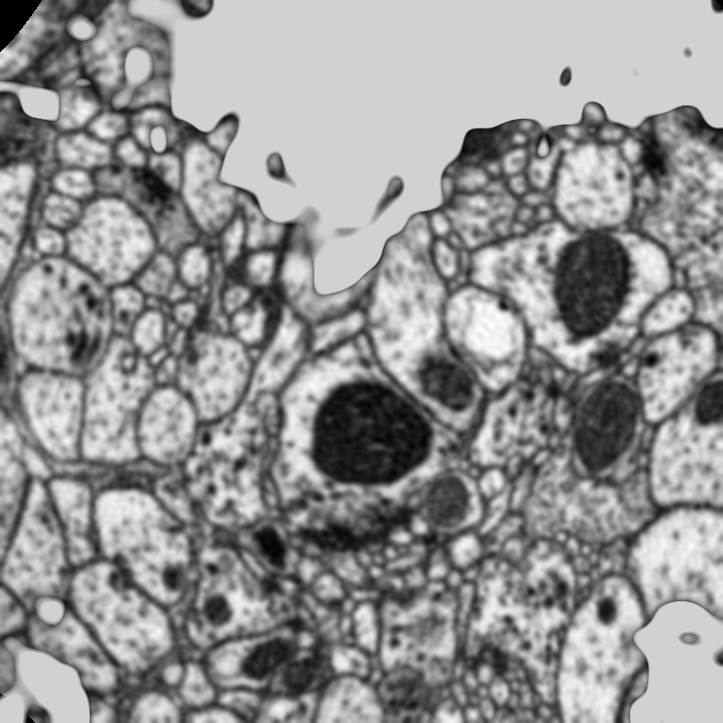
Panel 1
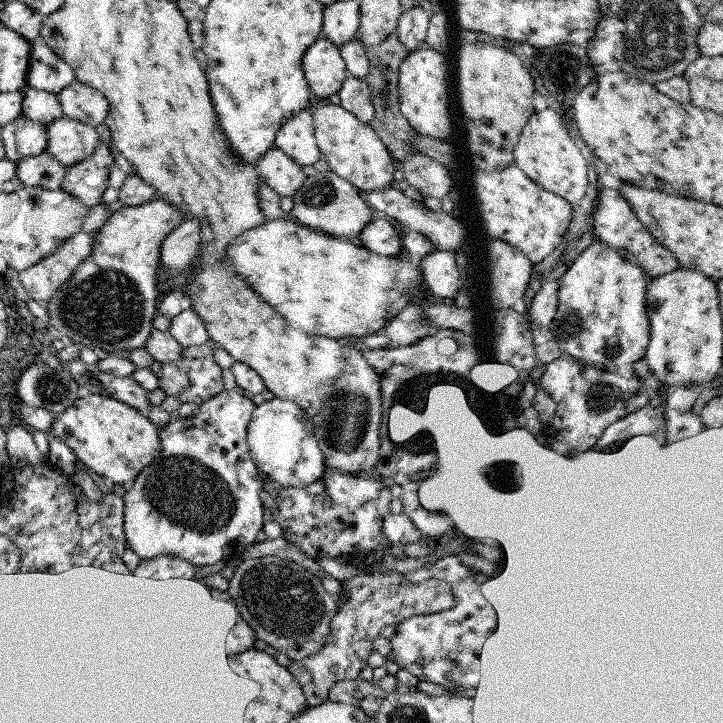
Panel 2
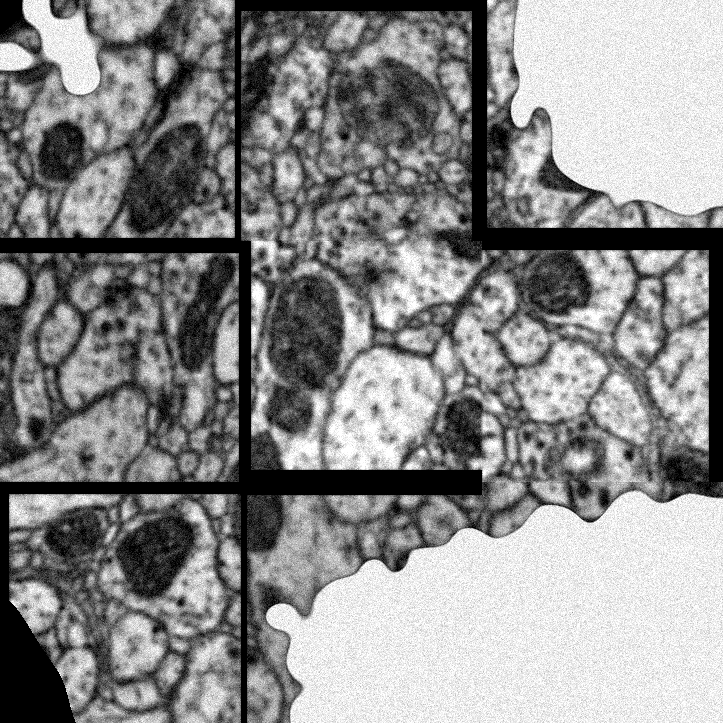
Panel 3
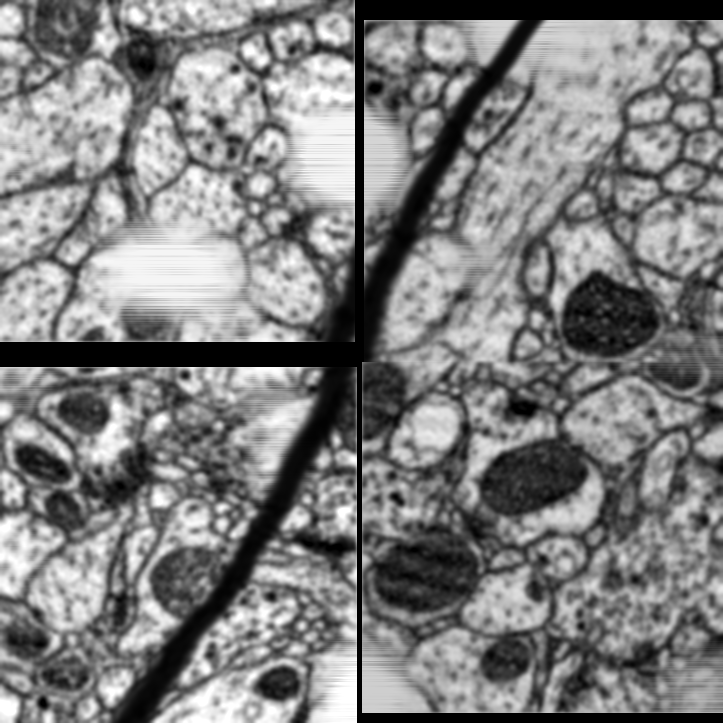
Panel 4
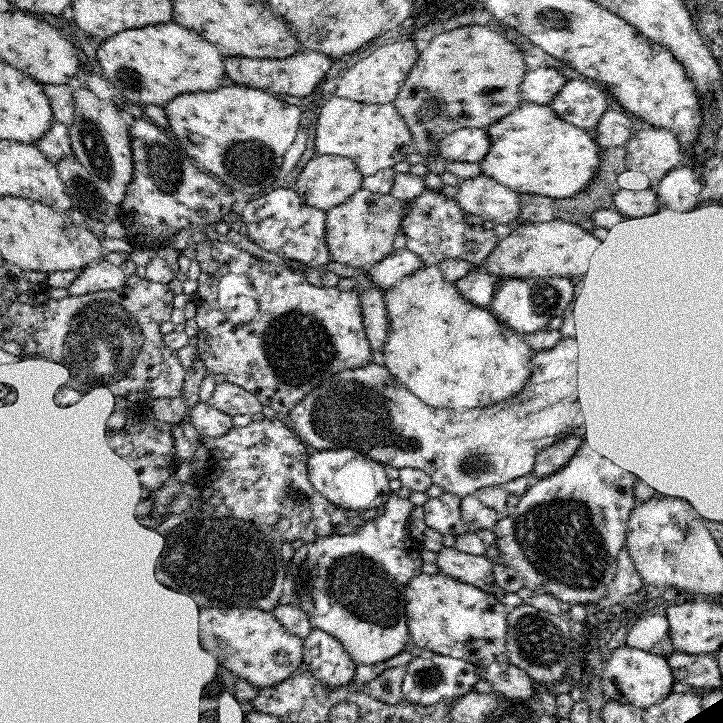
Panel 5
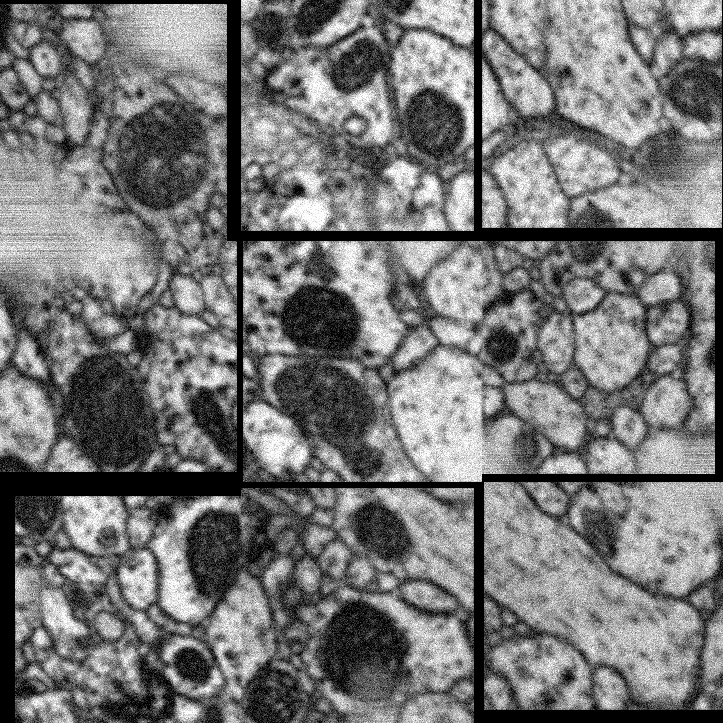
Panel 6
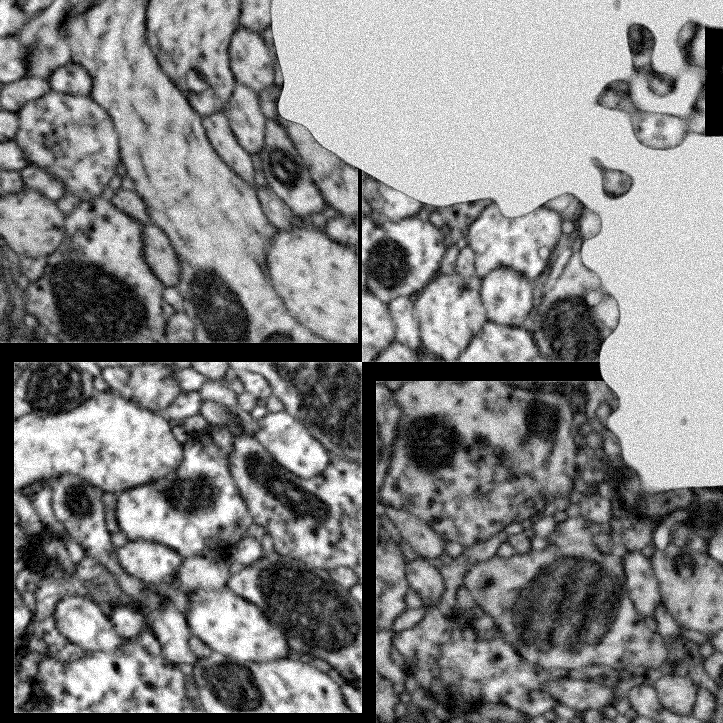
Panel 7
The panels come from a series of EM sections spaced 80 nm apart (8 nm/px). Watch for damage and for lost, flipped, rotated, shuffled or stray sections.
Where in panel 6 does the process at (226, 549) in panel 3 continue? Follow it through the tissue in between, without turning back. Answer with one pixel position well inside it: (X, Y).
(424, 597)

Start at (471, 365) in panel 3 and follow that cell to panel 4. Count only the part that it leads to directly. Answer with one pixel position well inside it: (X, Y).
(287, 287)

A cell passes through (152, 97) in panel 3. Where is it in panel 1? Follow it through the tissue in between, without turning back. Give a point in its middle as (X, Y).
(707, 448)

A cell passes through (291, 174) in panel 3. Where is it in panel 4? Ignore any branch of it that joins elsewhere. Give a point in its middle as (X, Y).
(293, 520)

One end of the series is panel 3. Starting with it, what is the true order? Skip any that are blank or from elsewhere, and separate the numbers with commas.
3, 7, 6, 5, 4, 2, 1

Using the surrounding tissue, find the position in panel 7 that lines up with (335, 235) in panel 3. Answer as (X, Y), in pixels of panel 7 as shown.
(447, 511)

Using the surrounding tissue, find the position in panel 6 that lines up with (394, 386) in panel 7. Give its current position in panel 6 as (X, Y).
(383, 361)

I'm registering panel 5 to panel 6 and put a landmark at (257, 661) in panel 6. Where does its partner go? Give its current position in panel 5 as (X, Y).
(498, 624)

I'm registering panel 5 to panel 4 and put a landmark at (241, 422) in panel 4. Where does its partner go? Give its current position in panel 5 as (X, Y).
(254, 267)

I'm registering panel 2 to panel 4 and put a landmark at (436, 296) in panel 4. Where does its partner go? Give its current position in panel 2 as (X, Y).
(279, 280)

